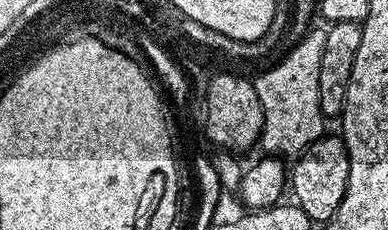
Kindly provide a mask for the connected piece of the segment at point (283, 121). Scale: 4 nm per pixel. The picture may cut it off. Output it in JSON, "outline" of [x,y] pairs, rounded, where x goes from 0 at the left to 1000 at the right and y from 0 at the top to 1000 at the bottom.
{"outline":[[[822,113],[799,117],[786,143],[784,165],[768,191],[753,196],[742,217],[745,230],[716,270],[706,296],[693,296],[673,335],[657,348],[665,400],[668,443],[683,483],[678,513],[678,548],[670,639],[683,639],[686,665],[701,670],[716,687],[763,687],[796,639],[809,626],[825,591],[840,587],[843,513],[827,487],[822,461],[822,270],[832,252],[832,183],[838,178],[838,122]]]}

